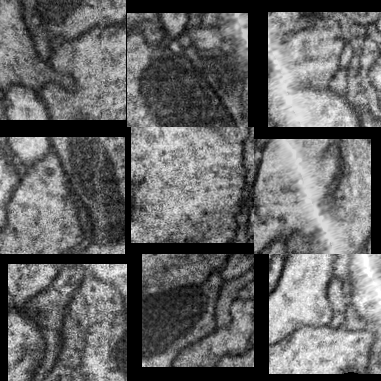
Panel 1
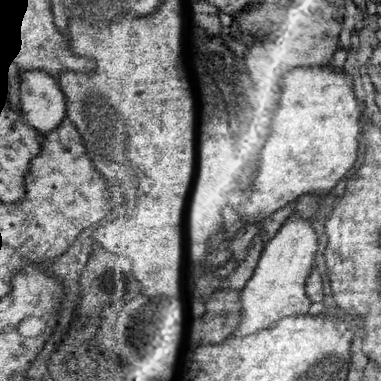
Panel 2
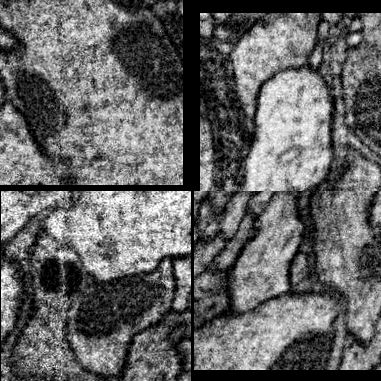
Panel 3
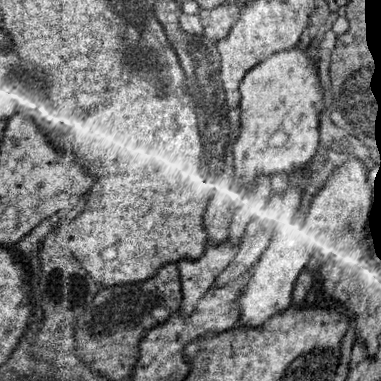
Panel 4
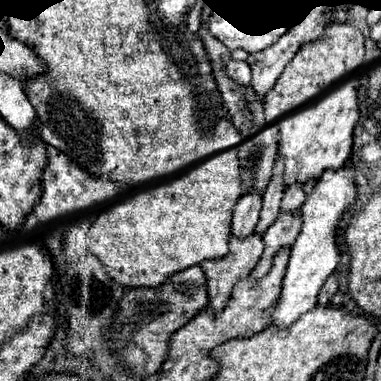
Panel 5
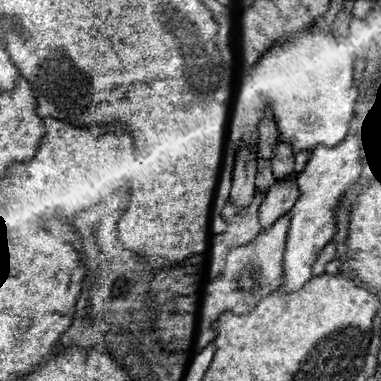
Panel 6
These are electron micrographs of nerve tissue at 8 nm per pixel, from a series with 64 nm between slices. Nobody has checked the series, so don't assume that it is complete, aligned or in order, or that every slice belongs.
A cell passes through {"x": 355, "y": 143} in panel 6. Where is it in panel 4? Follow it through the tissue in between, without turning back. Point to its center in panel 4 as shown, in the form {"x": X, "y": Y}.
{"x": 269, "y": 292}

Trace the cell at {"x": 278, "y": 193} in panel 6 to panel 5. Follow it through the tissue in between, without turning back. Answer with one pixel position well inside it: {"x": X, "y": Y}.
{"x": 282, "y": 236}

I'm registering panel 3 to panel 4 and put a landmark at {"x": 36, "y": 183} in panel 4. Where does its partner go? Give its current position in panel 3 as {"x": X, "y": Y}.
{"x": 26, "y": 168}

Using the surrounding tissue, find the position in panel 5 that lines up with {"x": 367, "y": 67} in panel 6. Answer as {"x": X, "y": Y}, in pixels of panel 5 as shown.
{"x": 376, "y": 87}

